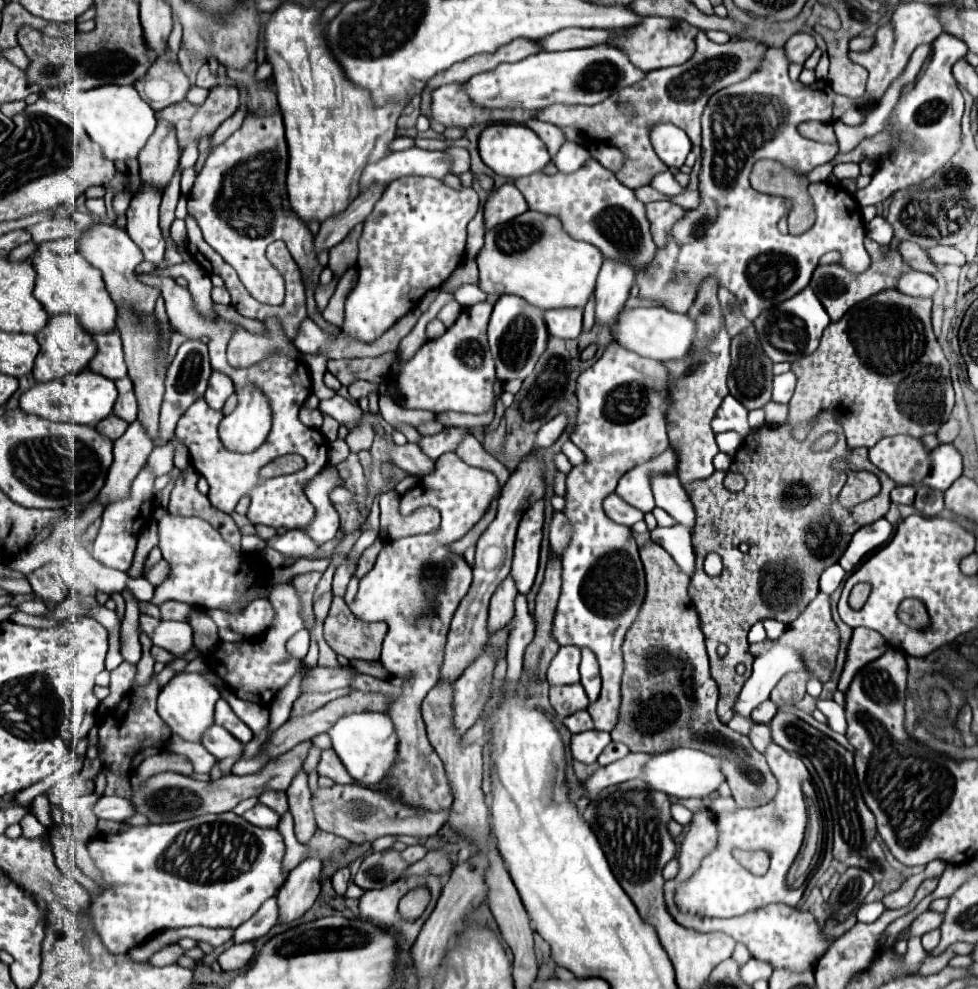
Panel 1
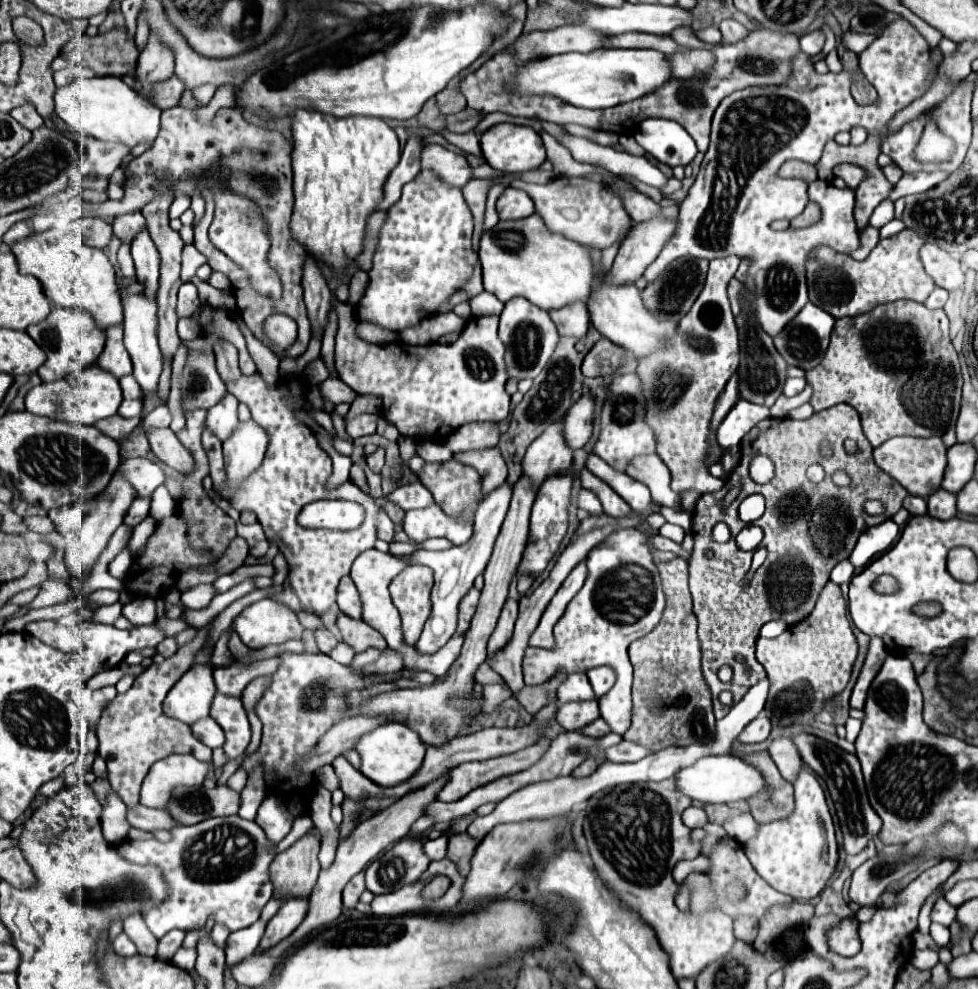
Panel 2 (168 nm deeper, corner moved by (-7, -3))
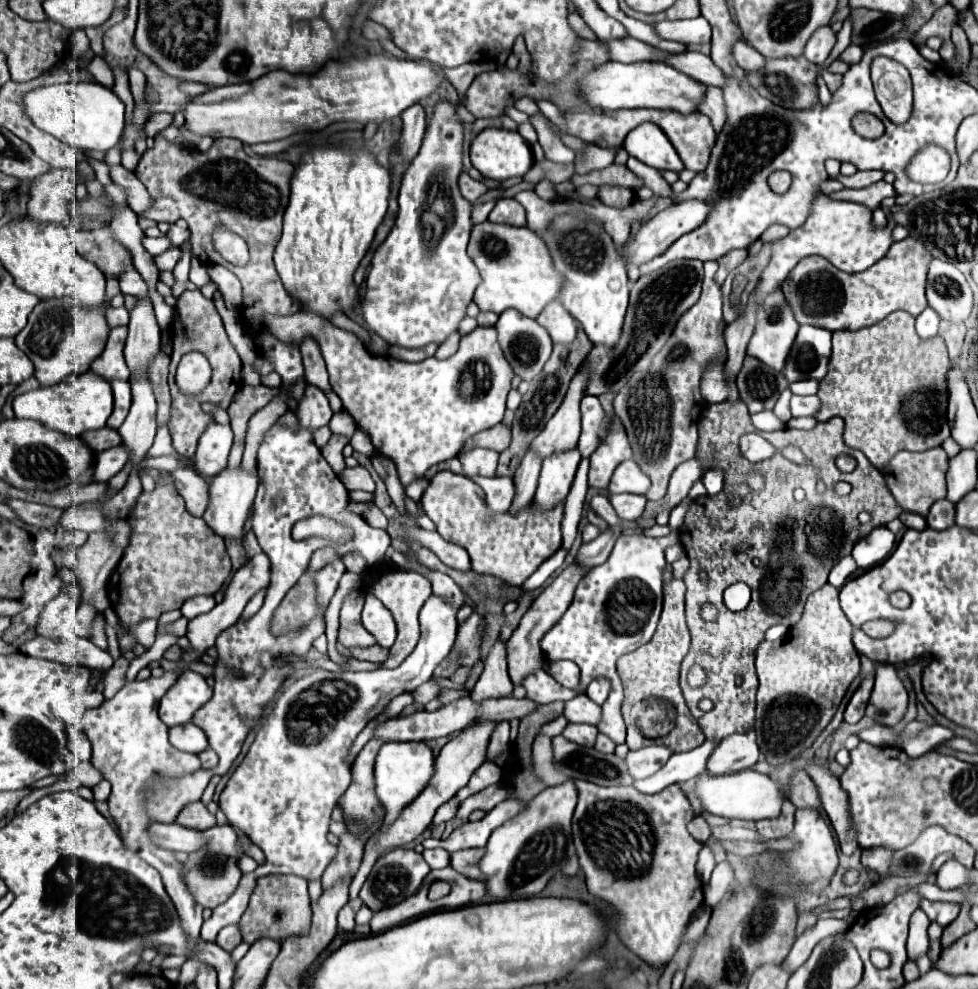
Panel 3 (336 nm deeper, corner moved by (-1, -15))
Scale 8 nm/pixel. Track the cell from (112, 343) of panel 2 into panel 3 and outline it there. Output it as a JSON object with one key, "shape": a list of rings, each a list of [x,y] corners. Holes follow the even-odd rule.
{"shape":[[[126,326],[112,328],[104,352],[90,364],[92,372],[96,372],[98,376],[102,376],[106,380],[114,380],[114,378],[128,380],[130,370],[126,368],[124,354],[122,354],[124,342],[126,342]]]}

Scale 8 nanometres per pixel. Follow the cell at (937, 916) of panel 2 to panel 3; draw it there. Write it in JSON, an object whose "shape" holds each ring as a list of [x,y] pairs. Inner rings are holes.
{"shape":[[[920,900],[920,908],[928,914],[930,920],[948,926],[960,912],[960,904],[954,902],[930,902],[930,900]]]}

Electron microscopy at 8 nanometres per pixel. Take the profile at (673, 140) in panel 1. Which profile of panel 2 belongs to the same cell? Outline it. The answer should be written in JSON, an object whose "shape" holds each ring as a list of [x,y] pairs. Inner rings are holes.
{"shape":[[[648,118],[634,132],[634,138],[646,152],[672,168],[690,164],[698,154],[692,136],[672,120]]]}

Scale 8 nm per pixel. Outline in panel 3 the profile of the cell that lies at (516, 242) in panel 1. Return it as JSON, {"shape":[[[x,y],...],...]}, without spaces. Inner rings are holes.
{"shape":[[[494,222],[474,224],[468,242],[468,256],[482,276],[482,284],[474,292],[474,302],[480,310],[500,314],[502,310],[516,308],[524,316],[536,318],[542,308],[558,296],[562,286],[562,276],[554,272],[544,240],[526,226],[516,228]]]}

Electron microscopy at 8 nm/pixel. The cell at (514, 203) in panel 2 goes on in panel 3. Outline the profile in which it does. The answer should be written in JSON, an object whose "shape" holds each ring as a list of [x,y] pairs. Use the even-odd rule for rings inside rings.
{"shape":[[[500,198],[494,210],[490,212],[488,220],[498,222],[498,224],[510,224],[510,226],[526,226],[524,208],[514,198]]]}

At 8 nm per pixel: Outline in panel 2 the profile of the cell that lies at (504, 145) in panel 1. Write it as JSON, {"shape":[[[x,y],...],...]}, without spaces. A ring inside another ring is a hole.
{"shape":[[[496,124],[480,138],[486,162],[500,172],[528,172],[542,166],[546,148],[538,132],[530,126]]]}

